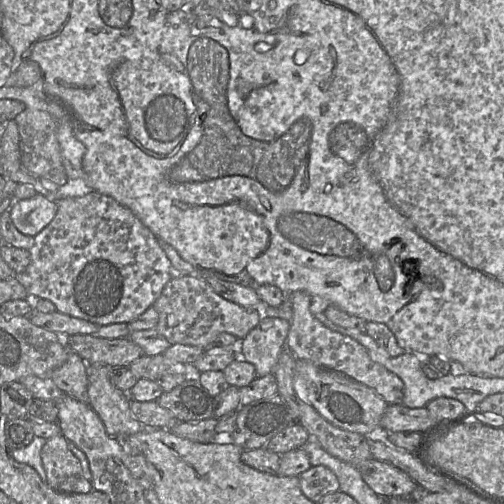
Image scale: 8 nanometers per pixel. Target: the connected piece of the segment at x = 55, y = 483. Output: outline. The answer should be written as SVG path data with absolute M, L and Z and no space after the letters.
M60 433L48 438L41 450L46 483L64 493L86 494L93 490L82 471L79 459L68 447L68 440Z

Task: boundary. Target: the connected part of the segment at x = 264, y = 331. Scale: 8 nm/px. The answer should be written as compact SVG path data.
M263 316L259 324L241 340L241 357L251 363L257 377L273 374L280 355L287 347L290 322Z

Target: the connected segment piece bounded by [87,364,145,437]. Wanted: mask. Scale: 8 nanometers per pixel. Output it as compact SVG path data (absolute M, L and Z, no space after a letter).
M87 365L88 405L99 415L112 436L136 434L145 428L131 413L130 397L110 380L106 365Z

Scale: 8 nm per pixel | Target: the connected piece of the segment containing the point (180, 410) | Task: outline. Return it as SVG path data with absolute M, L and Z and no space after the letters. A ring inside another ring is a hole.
M194 374L174 389L164 391L156 401L170 411L178 422L213 418L213 397Z

